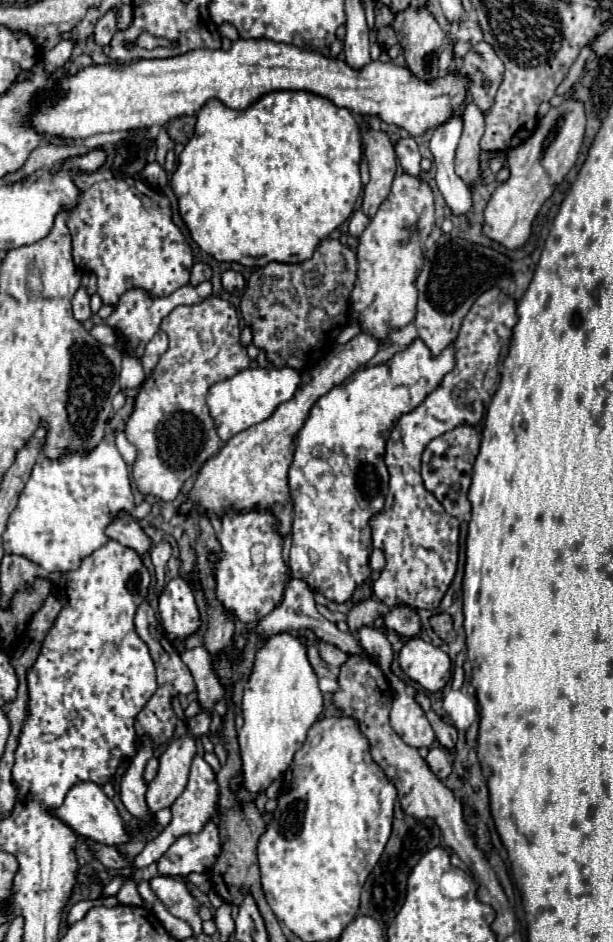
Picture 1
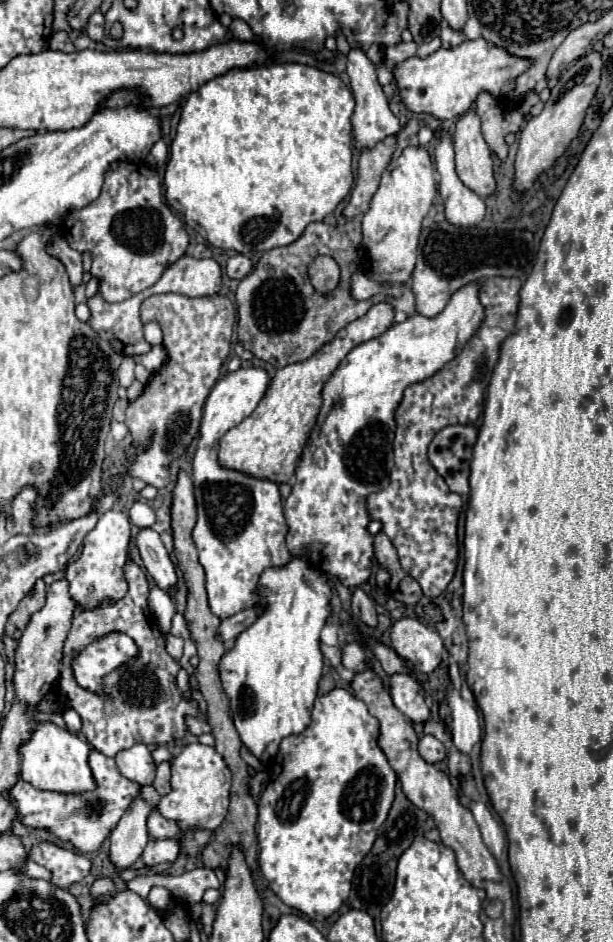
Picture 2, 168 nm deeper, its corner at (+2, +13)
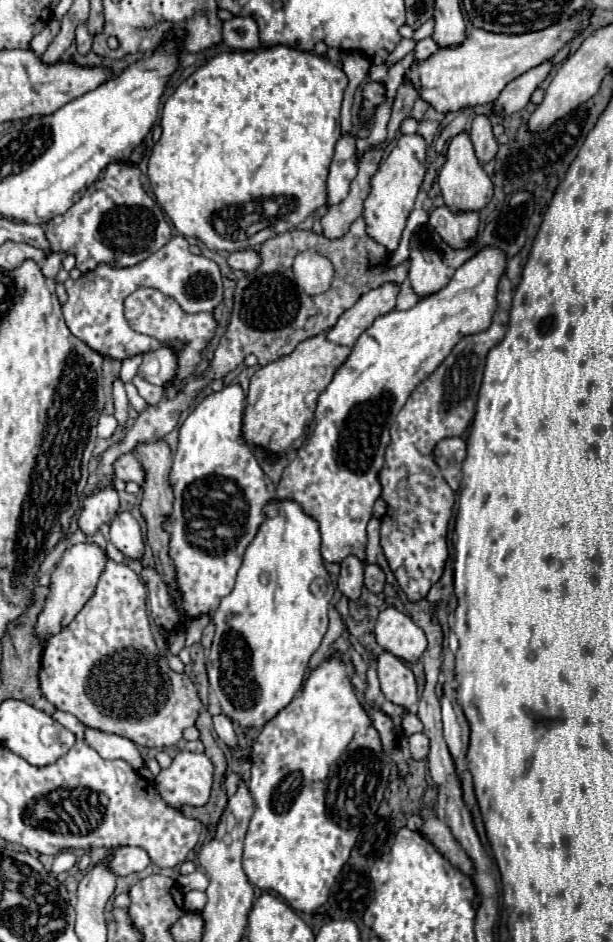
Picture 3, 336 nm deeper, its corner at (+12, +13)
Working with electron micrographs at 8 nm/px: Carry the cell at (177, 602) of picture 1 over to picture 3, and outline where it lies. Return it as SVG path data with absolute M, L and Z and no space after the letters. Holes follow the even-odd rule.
M129 512L117 514L113 518L113 522L111 522L111 542L115 544L117 550L123 552L123 556L141 562L145 542L143 542L139 522Z

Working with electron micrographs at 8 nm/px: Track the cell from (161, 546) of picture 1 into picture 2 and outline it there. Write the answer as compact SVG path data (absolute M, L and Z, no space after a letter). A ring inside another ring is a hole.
M157 586L151 588L151 596L149 596L149 608L157 618L157 624L163 632L167 632L171 628L171 618L175 614L175 606L169 598L169 594L165 594L163 590L159 590Z

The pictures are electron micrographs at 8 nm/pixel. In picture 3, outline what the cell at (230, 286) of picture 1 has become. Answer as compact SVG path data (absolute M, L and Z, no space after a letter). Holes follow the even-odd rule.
M237 250L227 258L227 264L233 270L251 272L251 270L255 270L255 266L259 266L259 254L255 250Z

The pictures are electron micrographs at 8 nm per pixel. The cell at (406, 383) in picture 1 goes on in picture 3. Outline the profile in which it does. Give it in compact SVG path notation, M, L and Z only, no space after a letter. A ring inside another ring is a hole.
M481 250L479 254L475 254L475 258L467 260L455 272L451 282L443 290L439 290L439 294L431 294L419 300L411 310L393 310L385 316L379 316L373 326L359 336L351 354L337 368L331 384L319 396L311 434L287 464L283 478L277 484L277 498L297 502L307 516L317 520L323 538L321 556L325 562L341 564L347 556L365 560L365 526L371 520L373 504L381 494L379 470L383 466L385 446L389 442L389 428L415 386L423 382L423 378L427 378L443 362L443 358L447 358L459 338L487 330L495 312L497 280L503 270L505 258L503 254L499 254L499 250Z

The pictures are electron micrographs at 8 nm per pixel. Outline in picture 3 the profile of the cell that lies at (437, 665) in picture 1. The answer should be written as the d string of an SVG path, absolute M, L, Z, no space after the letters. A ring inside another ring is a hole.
M387 608L379 614L375 624L375 638L383 650L411 664L417 662L427 650L425 632L411 620L411 616L395 608Z

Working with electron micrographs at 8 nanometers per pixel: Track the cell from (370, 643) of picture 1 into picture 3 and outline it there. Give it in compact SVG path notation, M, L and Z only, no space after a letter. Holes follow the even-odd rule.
M355 556L345 558L341 562L341 574L339 574L339 590L349 600L359 600L363 588L363 562Z

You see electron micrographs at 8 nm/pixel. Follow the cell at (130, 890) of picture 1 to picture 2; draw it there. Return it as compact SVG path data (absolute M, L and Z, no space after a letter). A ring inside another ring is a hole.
M199 742L187 744L171 762L171 792L159 800L159 812L169 820L177 820L183 830L193 826L215 830L225 820L229 806L229 788L231 774L217 750Z

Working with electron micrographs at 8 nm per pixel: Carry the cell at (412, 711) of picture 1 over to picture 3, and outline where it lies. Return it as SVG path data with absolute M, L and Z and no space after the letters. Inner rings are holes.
M383 652L377 662L377 676L385 698L405 710L417 702L417 684L413 672L393 654Z

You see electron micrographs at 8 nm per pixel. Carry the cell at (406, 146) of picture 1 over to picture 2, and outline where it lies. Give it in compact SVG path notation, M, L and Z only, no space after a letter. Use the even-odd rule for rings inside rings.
M351 50L347 54L347 74L351 80L351 90L355 96L355 112L351 116L351 136L353 136L353 148L357 150L367 150L375 146L383 136L393 136L401 132L399 120L391 114L387 96L377 82L377 68L371 64L371 60L365 56L363 50Z

